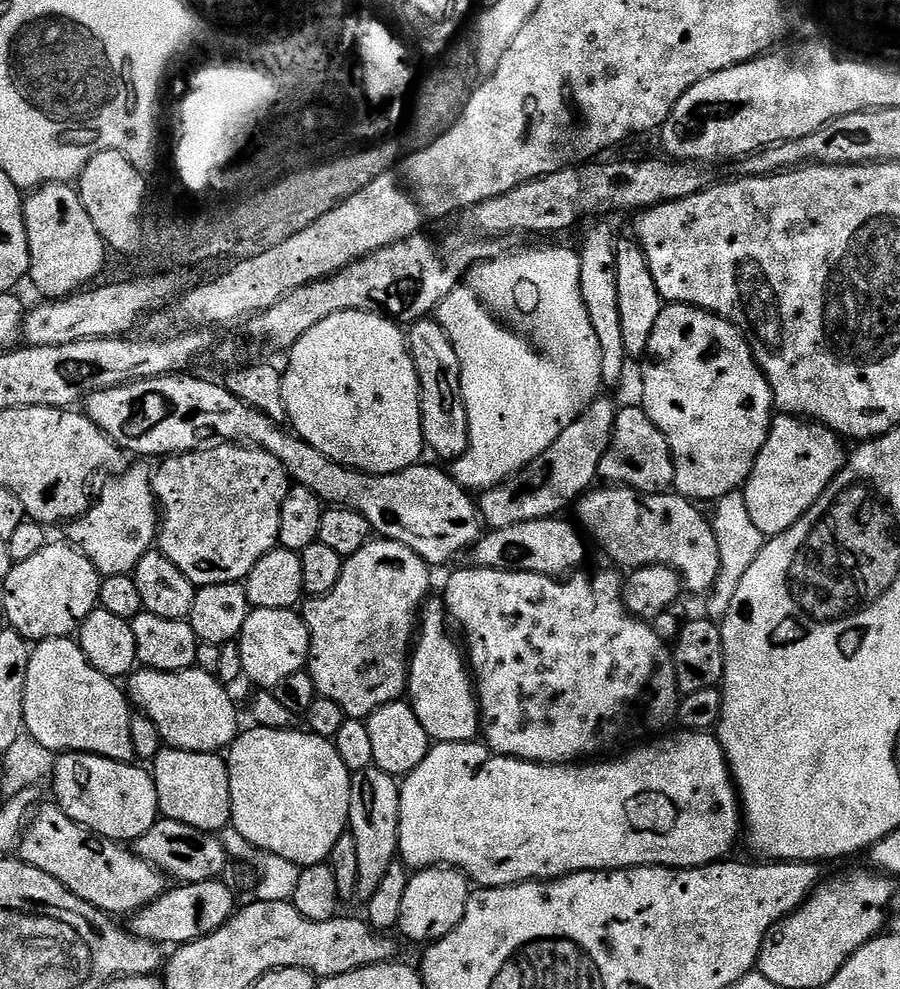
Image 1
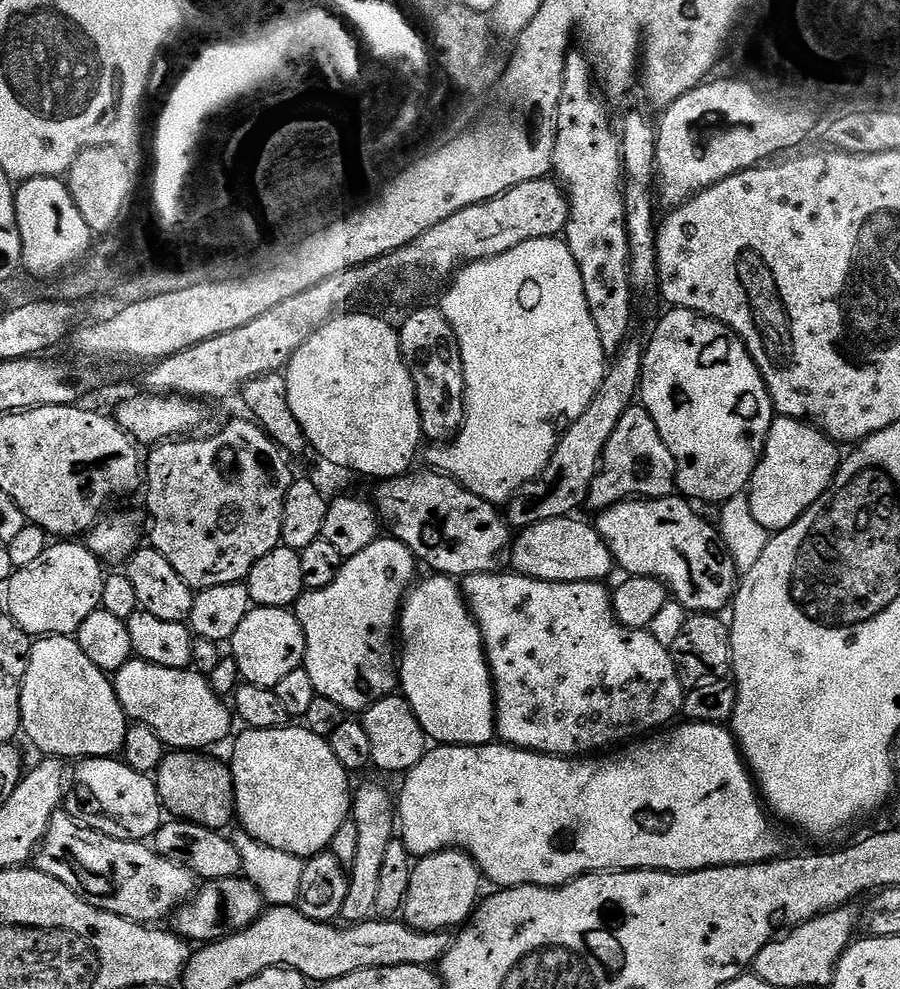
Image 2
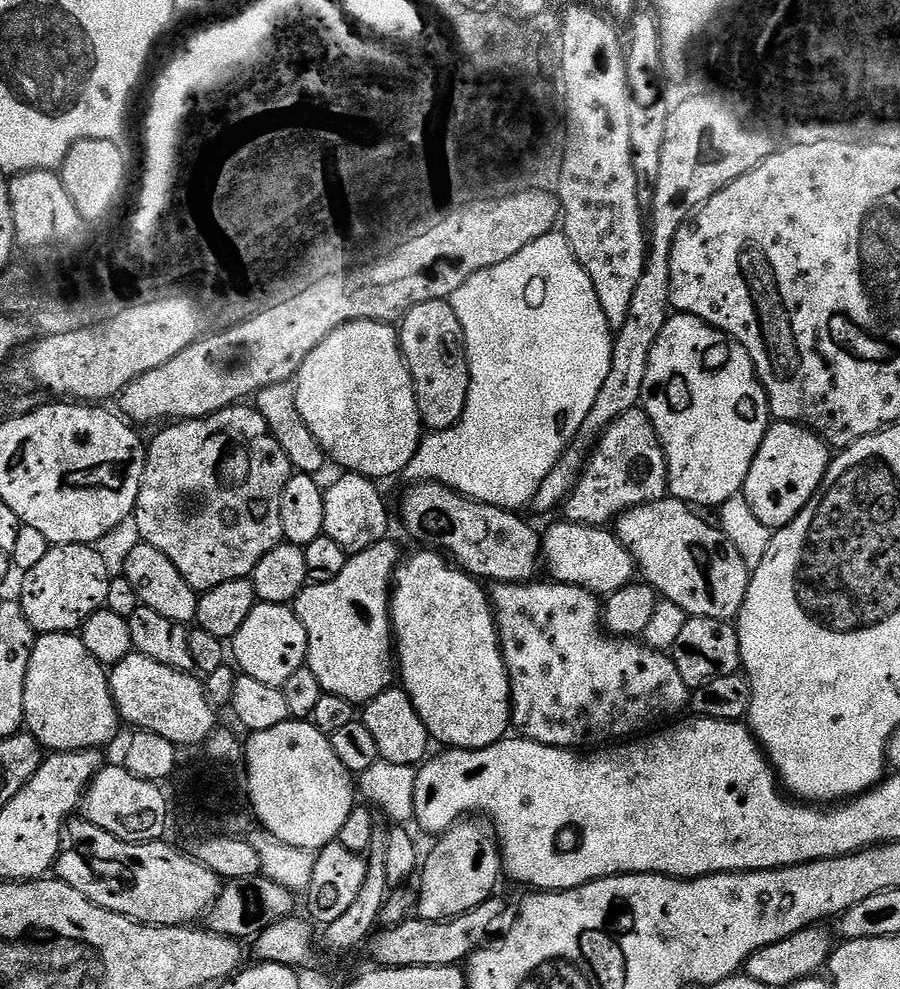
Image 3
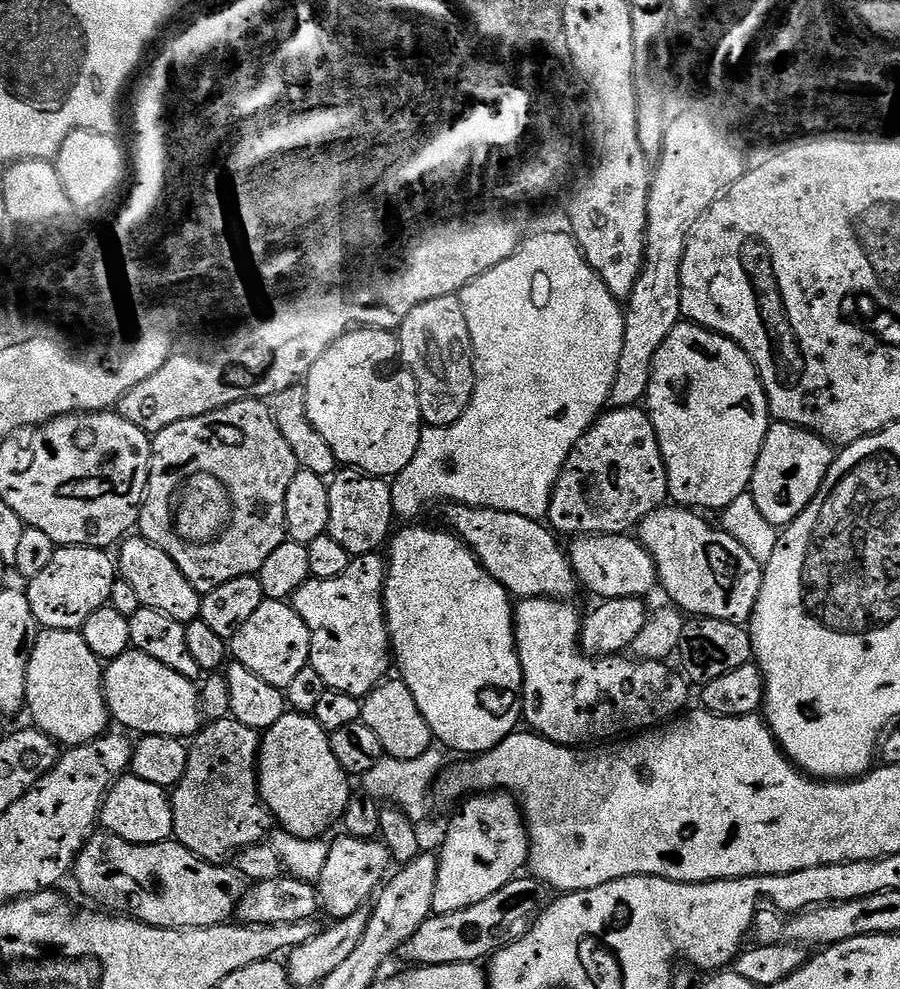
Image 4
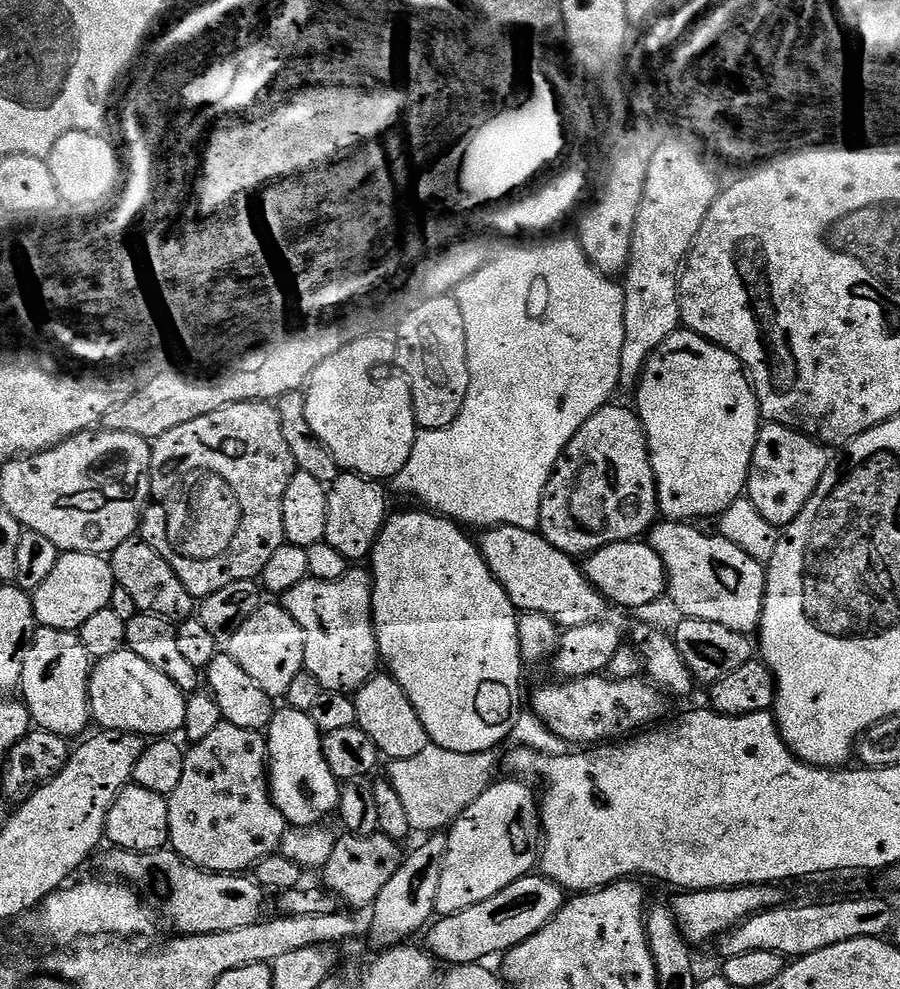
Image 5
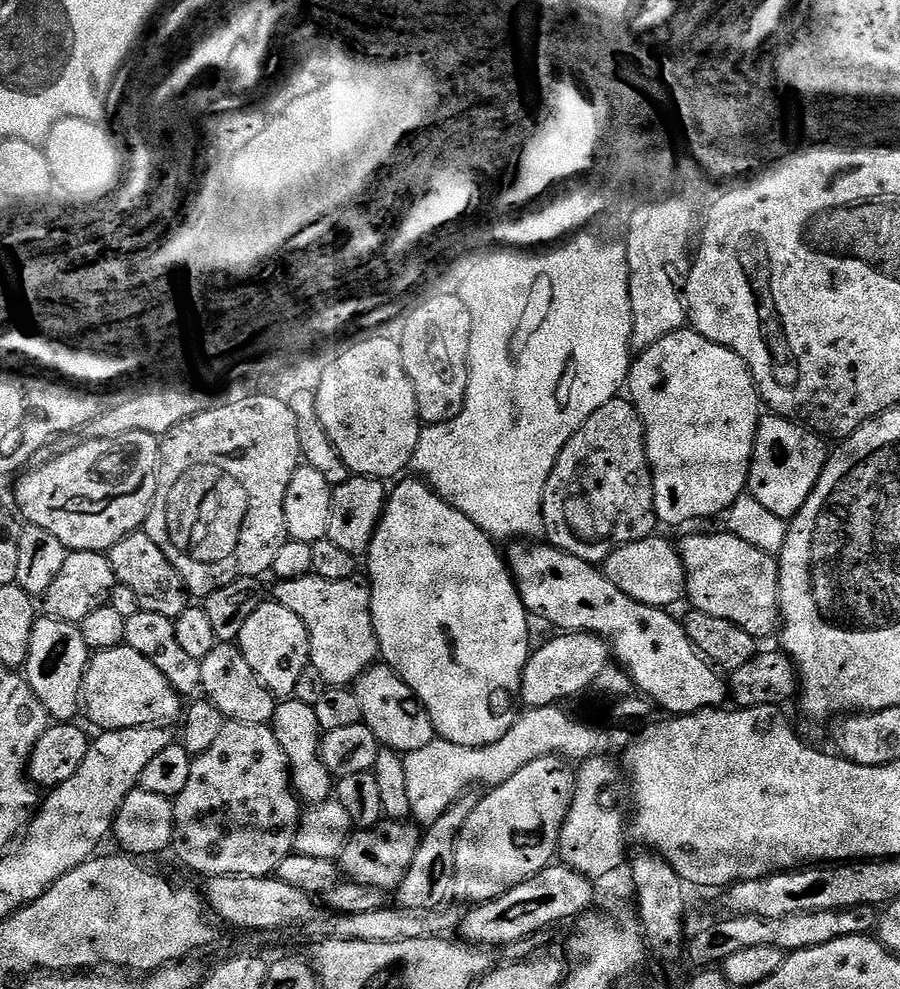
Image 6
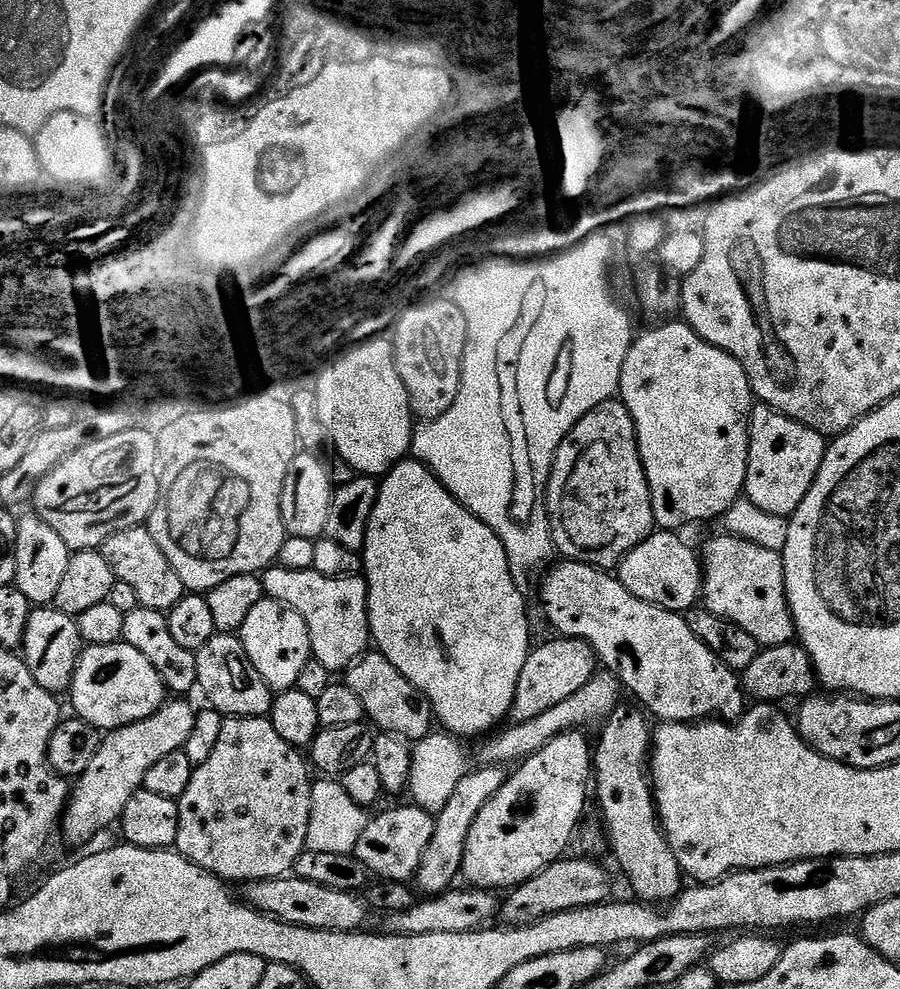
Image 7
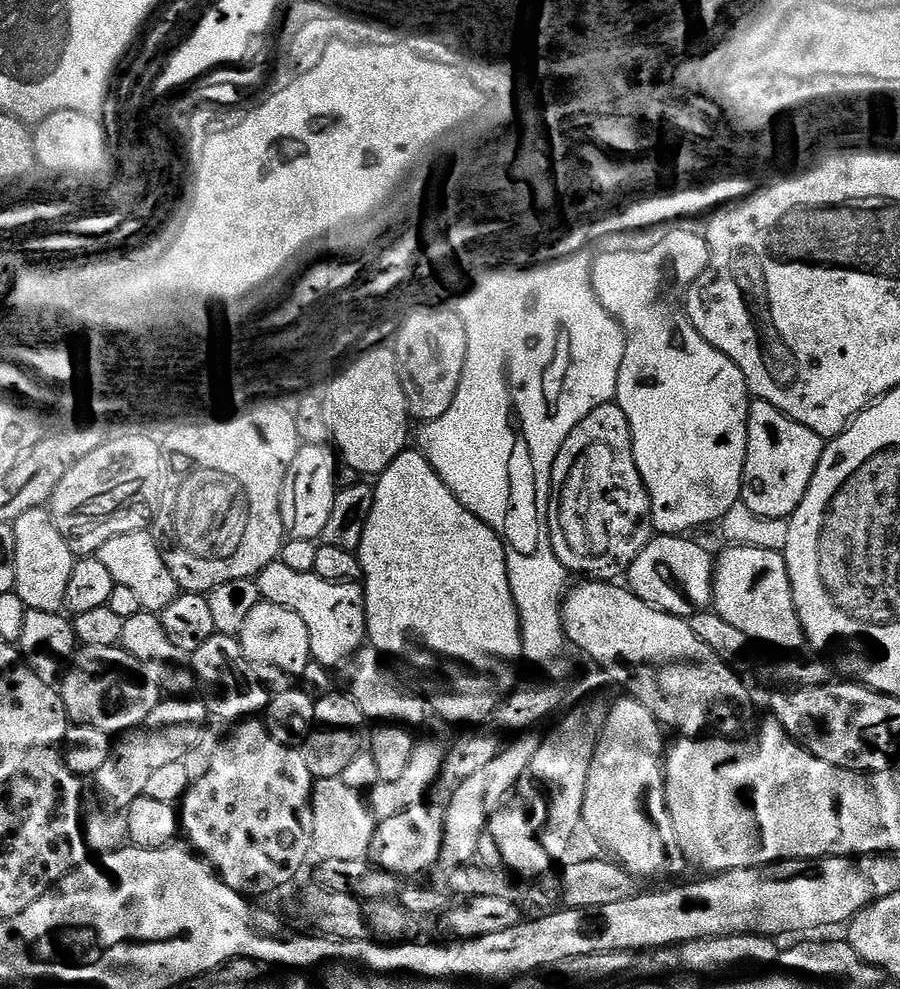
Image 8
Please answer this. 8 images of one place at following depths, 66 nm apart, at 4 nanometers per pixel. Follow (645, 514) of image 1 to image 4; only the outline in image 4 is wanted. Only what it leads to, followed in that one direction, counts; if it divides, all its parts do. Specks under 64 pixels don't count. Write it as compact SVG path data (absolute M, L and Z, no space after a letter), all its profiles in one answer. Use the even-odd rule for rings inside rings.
M665 506L651 512L638 526L640 544L656 564L659 587L664 587L675 607L693 617L751 621L762 588L763 567L730 534L716 526L711 528L700 516L691 508Z

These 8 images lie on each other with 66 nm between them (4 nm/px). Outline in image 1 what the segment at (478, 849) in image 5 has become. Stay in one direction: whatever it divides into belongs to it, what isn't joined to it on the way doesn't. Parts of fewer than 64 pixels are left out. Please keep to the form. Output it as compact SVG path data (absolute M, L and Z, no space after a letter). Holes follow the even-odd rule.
M451 866L421 868L413 871L408 877L406 895L400 907L400 923L398 932L419 946L427 946L434 940L440 940L466 914L466 902L470 895L470 881L463 872Z

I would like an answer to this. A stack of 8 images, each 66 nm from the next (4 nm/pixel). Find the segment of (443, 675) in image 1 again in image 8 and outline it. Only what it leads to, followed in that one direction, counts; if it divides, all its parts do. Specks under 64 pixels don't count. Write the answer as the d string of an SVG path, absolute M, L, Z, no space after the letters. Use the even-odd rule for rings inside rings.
M418 450L400 452L398 458L394 458L394 462L390 462L390 466L386 466L386 470L380 473L372 493L374 494L374 506L370 510L370 518L366 518L366 530L362 530L362 542L358 549L360 565L364 571L362 587L366 622L368 623L367 639L370 641L371 647L377 648L385 657L397 656L398 659L405 660L410 667L417 668L420 672L432 672L435 668L441 668L449 676L448 689L438 693L434 698L431 697L430 704L435 715L437 712L442 719L450 720L454 724L483 725L496 711L496 707L500 705L502 699L500 688L508 690L517 683L516 659L519 661L524 654L520 619L514 602L514 594L510 590L508 553L504 542L497 532L490 526L486 526L486 522L482 522L473 512L466 510L466 506L462 506L462 502L458 502L458 498L450 490L450 486L446 486L446 482L442 482L442 478L438 478L434 466L430 466L428 459ZM464 668L473 668L476 672L489 672L493 677L464 676Z

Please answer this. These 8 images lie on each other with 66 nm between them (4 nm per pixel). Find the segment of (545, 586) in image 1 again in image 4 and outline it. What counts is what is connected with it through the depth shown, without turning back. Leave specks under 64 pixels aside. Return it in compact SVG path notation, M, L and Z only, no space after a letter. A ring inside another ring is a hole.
M535 596L515 605L516 653L524 676L522 720L536 735L565 746L612 742L663 725L689 707L690 684L679 671L671 672L667 663L658 660L634 660L624 654L589 656L580 647L581 623L582 612L564 598Z

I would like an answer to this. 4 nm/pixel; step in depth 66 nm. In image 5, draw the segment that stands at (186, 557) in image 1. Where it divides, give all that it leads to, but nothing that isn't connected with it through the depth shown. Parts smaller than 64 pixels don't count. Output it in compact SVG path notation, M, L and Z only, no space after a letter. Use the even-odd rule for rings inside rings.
M263 400L227 404L224 408L214 408L205 416L166 430L157 440L151 441L151 445L152 495L140 522L139 539L154 546L158 554L168 550L164 520L168 520L172 484L186 482L190 476L196 476L206 468L212 478L230 482L226 486L236 486L240 490L236 500L244 504L244 526L240 530L242 540L236 540L226 558L212 562L171 560L170 566L193 598L214 594L214 590L222 590L222 586L230 586L230 582L256 580L263 573L266 562L270 562L274 550L286 543L282 526L282 498L286 494L286 486L290 486L292 473L297 471L282 430L279 407Z

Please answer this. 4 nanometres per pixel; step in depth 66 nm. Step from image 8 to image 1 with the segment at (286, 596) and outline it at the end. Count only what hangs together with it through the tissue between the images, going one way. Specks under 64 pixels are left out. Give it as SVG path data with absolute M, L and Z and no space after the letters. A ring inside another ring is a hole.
M372 538L369 539L368 543L362 546L362 550L358 550L352 556L345 559L342 578L338 578L338 586L334 586L334 590L330 590L330 594L309 599L307 603L303 605L302 615L308 627L308 633L310 634L310 650L308 651L306 671L314 678L314 686L316 687L317 693L326 698L330 698L330 702L338 702L338 706L342 706L345 717L366 718L374 710L378 710L390 702L401 699L401 697L405 695L408 687L410 649L413 647L414 633L418 628L418 617L421 615L422 605L430 596L428 587L432 584L432 576L428 572L431 572L430 566L421 556L414 554L414 550L410 550L406 546L402 546L393 540Z

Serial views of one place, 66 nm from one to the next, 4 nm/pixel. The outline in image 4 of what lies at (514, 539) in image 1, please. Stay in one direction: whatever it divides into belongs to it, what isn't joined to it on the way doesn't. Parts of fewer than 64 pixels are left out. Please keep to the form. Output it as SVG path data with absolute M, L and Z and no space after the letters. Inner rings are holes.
M577 536L567 545L566 553L577 581L600 596L601 601L614 598L647 597L647 592L657 587L656 564L639 539L622 536Z

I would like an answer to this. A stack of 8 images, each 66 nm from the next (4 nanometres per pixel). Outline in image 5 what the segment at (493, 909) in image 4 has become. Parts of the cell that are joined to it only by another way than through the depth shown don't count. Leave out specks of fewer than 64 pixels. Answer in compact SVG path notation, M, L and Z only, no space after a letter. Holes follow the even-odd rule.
M543 874L523 876L518 882L506 886L506 890L494 894L494 898L478 902L478 906L470 906L466 910L455 912L453 916L440 916L427 929L427 951L439 961L446 960L446 964L450 966L479 964L487 961L487 956L492 956L495 952L507 954L511 948L516 948L538 934L538 930L551 922L565 903L565 889L555 880L550 880Z

